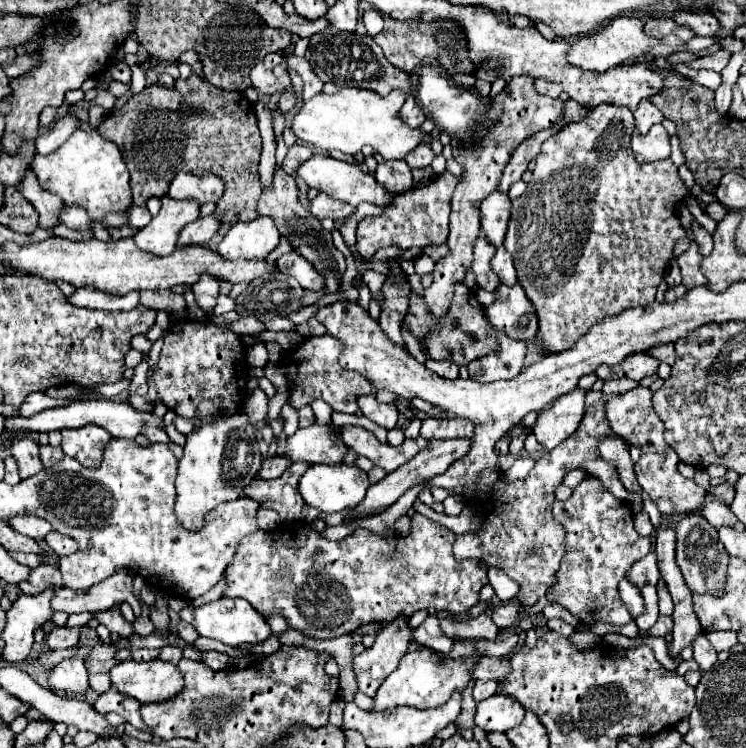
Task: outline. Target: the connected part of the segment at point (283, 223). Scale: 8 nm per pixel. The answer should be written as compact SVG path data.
M276 169L272 189L262 191L262 197L258 201L258 211L260 211L260 215L272 217L272 221L276 223L280 235L286 237L292 243L292 249L296 253L300 253L308 263L312 263L312 267L316 267L316 271L320 271L320 275L324 275L324 281L326 281L324 283L324 291L306 291L304 293L304 305L312 305L320 297L336 293L340 277L346 271L346 259L334 247L332 233L326 231L326 229L322 229L320 221L306 209L304 203L300 203L300 189L296 185L296 179L292 175L288 175L288 173L284 173L282 169Z

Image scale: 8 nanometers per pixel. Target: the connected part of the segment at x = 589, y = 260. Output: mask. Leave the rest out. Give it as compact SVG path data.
M612 103L594 107L592 111L588 111L588 115L582 121L566 125L560 133L552 135L548 141L542 143L542 151L536 157L536 167L534 167L534 173L532 173L532 181L528 183L524 197L518 197L512 203L512 217L510 217L508 233L506 233L506 239L504 239L504 247L514 257L514 265L516 263L520 265L520 269L516 269L518 271L518 281L522 283L526 295L530 297L530 301L536 307L538 323L540 323L536 341L540 341L542 349L546 349L550 353L558 353L558 351L564 351L568 347L574 347L576 341L582 335L586 335L596 323L600 323L606 317L620 315L622 311L632 309L632 307L654 303L656 301L656 289L664 279L668 263L674 259L674 245L676 245L676 241L686 239L686 231L682 229L682 223L676 217L676 203L682 201L690 193L690 189L680 179L678 167L672 163L670 157L662 159L662 161L652 161L652 163L638 163L634 159L632 149L630 149L632 129L634 129L634 117L632 117L632 111L628 107L618 107L618 105L612 105Z

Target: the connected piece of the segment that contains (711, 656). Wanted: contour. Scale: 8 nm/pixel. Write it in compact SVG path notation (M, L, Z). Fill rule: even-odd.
M701 633L692 643L693 659L700 665L702 671L708 671L716 663L716 649L708 643L704 633Z

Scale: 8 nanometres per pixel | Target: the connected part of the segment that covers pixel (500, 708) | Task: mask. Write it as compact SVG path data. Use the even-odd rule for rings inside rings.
M496 693L476 705L476 725L484 731L508 731L522 723L524 707L504 693Z

